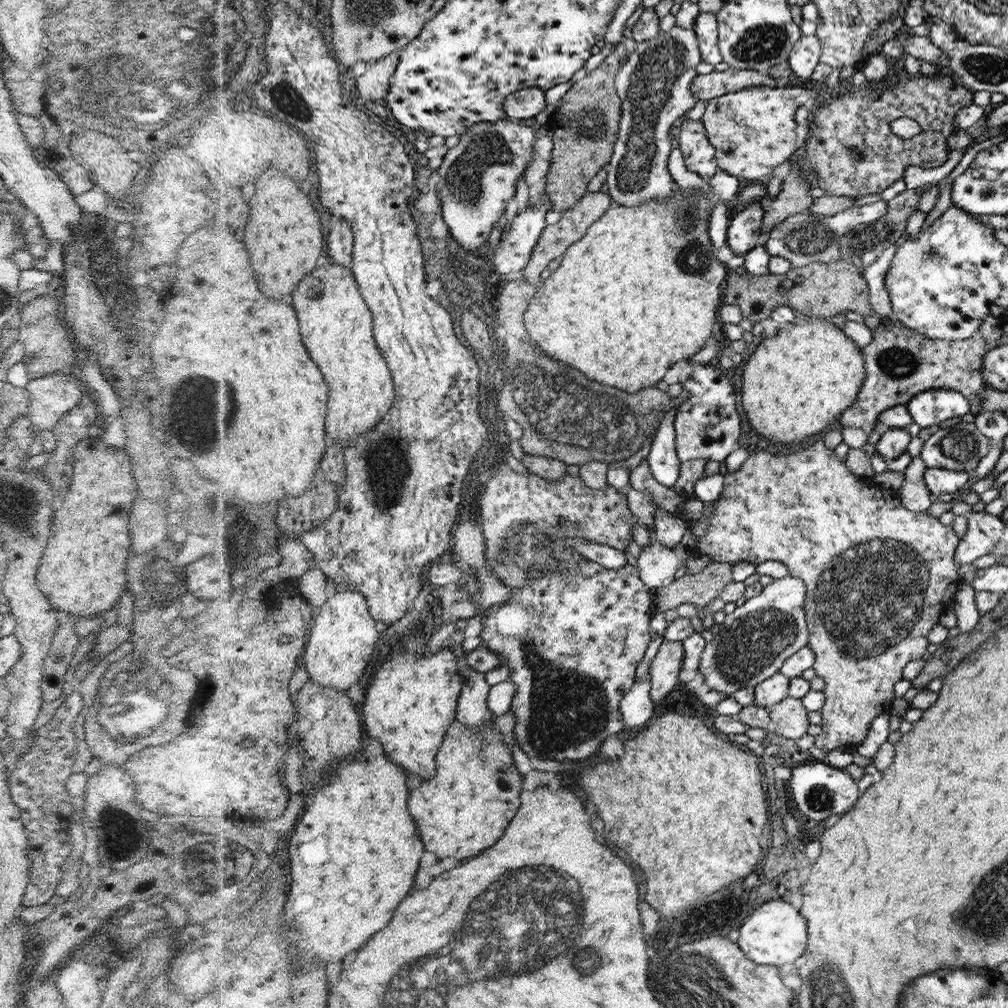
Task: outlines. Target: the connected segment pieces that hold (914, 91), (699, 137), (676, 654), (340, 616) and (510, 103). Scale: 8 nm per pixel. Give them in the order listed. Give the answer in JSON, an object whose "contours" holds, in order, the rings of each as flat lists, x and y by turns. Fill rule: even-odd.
{"contours":[[[899,64,890,71,890,80,868,86,861,80,839,87,832,95,818,97,811,104,811,117,803,130,803,149,795,163,811,177,814,187,826,189,830,196,854,196,881,194,897,180,904,180,907,166,936,168,949,159,948,139,956,132,954,118,962,108,973,104,973,94,956,77,933,76,927,78,920,72,910,74],[896,118,912,118,921,126,921,132,909,141,892,132,890,122]],[[686,119,680,126,678,141,680,143,679,150,684,153,688,169,702,178,710,178,716,174,718,171,717,149,708,139,702,119]],[[665,639,649,666,650,697,654,704,666,698,678,684,682,660,684,660,682,642]],[[346,588,322,606,315,620,304,663,308,664,312,677,318,683,343,691,350,690,364,678,372,662,372,654,382,638,380,623,372,615,370,601,362,591]],[[526,87,508,95,503,104,505,118,526,120,540,114,546,106,544,89]]]}

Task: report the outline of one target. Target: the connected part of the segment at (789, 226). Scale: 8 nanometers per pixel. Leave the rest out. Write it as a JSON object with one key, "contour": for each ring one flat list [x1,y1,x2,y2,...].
{"contour":[[880,199,873,203,863,204,862,206,853,205,846,208,844,212,832,214,832,216,814,216,809,209,786,218,784,222,780,222,776,228,772,228,765,239,761,240,764,248,770,256,782,256,792,261,792,268,804,267,812,262,830,263,840,259,840,244,837,240,840,236,857,228,859,224,871,223,878,220,888,212,888,202]]}

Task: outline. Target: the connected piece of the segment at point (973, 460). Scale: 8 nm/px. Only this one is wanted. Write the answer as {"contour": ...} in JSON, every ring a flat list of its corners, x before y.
{"contour":[[957,419,945,425,932,434,922,447,919,457,927,468,943,468,953,471,972,472,990,449,990,438,984,436,974,423,966,423]]}

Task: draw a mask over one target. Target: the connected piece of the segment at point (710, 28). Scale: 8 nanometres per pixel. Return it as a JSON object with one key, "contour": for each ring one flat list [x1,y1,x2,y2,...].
{"contour":[[700,12,694,24,694,30,699,38,700,57,704,57,705,62,716,67,716,64,722,62,722,55,717,46,719,38,717,16]]}

